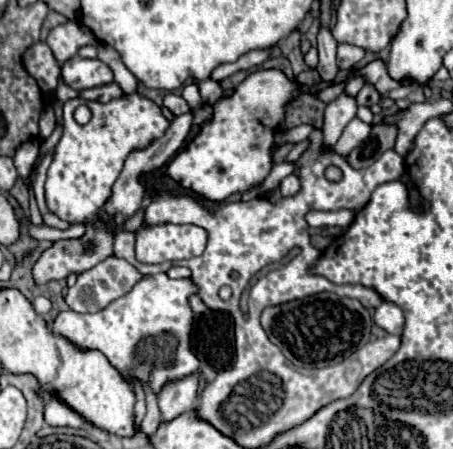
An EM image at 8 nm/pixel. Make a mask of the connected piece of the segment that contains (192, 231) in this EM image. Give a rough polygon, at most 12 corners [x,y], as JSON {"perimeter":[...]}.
{"perimeter":[[142,224],[136,260],[200,256],[208,232],[194,224]]}

